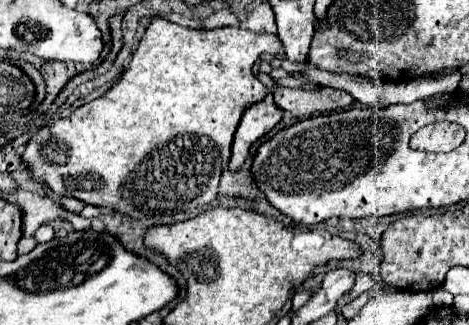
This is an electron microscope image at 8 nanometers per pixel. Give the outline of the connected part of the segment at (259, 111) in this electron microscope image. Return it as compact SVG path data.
M260 100L258 104L252 104L242 114L242 120L238 124L238 130L234 134L232 144L232 158L230 158L230 170L236 170L242 166L244 158L248 156L248 148L268 134L280 120L282 120L282 108L278 108L274 102Z

